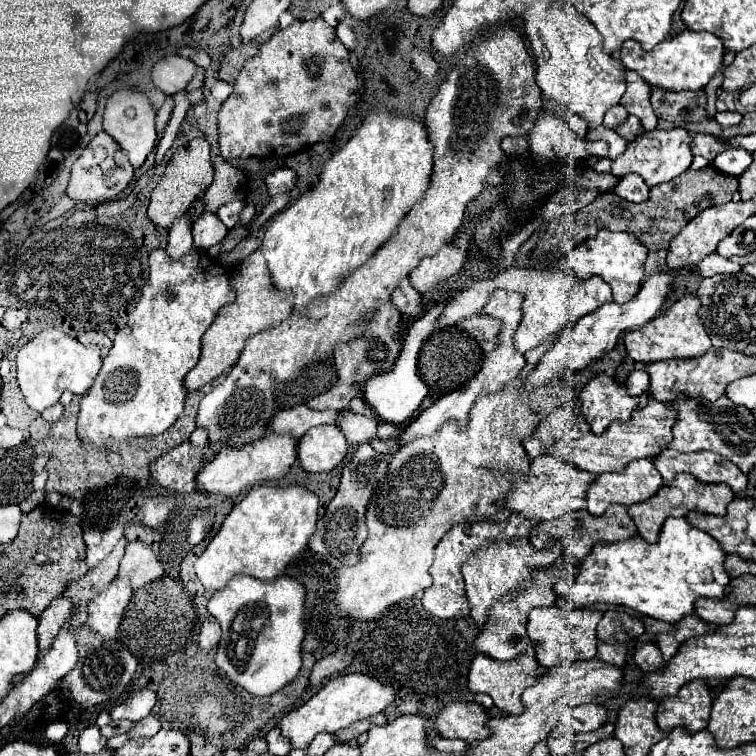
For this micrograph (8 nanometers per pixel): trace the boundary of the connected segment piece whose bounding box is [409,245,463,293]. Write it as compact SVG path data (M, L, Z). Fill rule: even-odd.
M445 245L431 259L421 259L421 263L411 271L409 281L419 293L429 293L460 270L463 265L463 249Z

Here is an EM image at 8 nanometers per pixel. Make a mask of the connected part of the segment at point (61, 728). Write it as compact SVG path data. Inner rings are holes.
M49 723L47 725L47 731L45 731L45 737L47 737L47 741L49 743L59 743L59 741L63 741L63 737L67 735L67 731L69 731L69 725L67 723Z

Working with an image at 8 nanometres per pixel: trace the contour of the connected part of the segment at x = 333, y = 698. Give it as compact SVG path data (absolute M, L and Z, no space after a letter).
M365 673L337 675L329 679L321 687L321 691L313 695L305 705L287 713L279 723L279 727L283 735L291 741L293 749L307 749L319 731L335 733L359 719L369 719L381 713L385 707L389 707L393 699L395 699L395 691L391 689L391 685L383 685L381 681L375 681L375 677L367 677Z

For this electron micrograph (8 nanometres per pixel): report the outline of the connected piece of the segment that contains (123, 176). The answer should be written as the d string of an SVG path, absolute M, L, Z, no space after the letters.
M101 131L93 137L89 147L75 161L71 179L69 179L69 187L67 187L67 195L77 203L97 205L97 203L115 199L131 183L131 179L133 179L133 167L131 167L127 155L123 155L123 151L121 151L121 157L119 157L119 145L115 145L115 141L105 131Z

